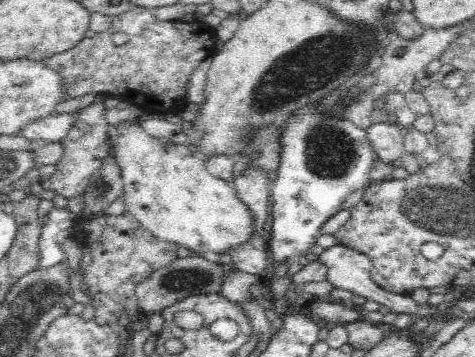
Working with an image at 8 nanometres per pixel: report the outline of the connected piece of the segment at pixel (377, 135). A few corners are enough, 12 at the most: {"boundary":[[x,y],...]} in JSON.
{"boundary":[[373,123],[368,140],[384,163],[404,155],[398,125]]}

